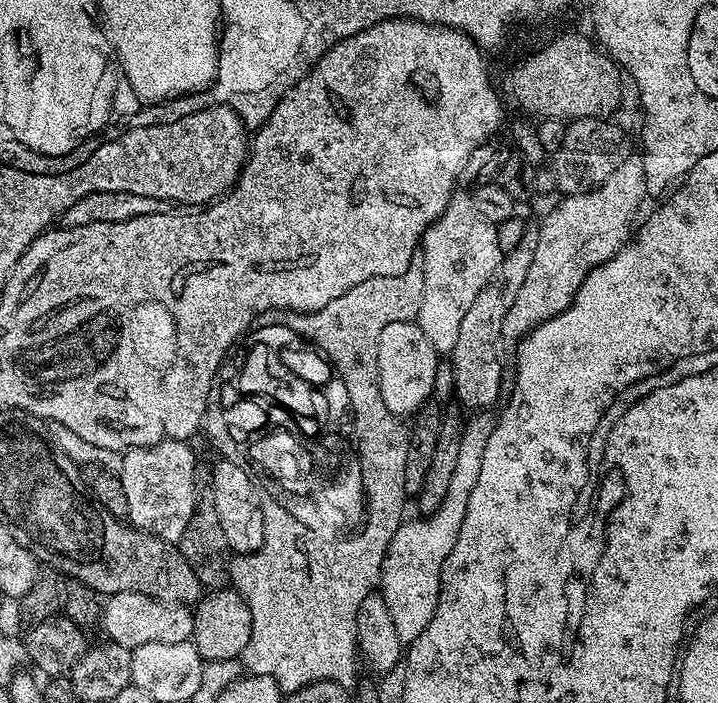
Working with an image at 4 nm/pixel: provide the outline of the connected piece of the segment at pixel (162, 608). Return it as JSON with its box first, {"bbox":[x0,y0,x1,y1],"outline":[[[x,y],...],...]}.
{"bbox":[102,592,193,649],"outline":[[[119,592],[102,604],[102,632],[111,643],[133,649],[146,642],[186,642],[192,639],[193,609],[188,606],[163,604],[137,592]]]}

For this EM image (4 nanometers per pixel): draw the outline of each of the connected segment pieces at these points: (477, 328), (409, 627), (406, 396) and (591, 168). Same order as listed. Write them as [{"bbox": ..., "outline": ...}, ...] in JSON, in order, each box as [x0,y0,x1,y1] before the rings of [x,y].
[{"bbox":[450,227,539,410],"outline":[[[525,227],[522,242],[518,242],[514,250],[503,253],[498,270],[490,282],[486,282],[478,298],[474,298],[473,304],[466,310],[466,318],[462,318],[458,342],[454,342],[450,361],[456,388],[455,399],[461,400],[468,408],[476,408],[472,410],[488,410],[500,396],[500,387],[504,384],[504,364],[500,361],[500,344],[505,343],[502,326],[506,323],[510,306],[514,306],[514,298],[518,298],[518,286],[522,278],[526,278],[526,270],[530,270],[530,262],[534,262],[539,233],[539,227]]]},{"bbox":[378,414,494,646],"outline":[[[476,414],[472,422],[463,427],[460,434],[462,447],[458,449],[458,462],[450,481],[450,491],[438,510],[427,513],[424,520],[405,519],[398,526],[394,538],[384,555],[378,594],[390,610],[390,619],[394,621],[394,630],[398,630],[401,645],[407,646],[430,626],[434,610],[440,597],[440,579],[442,566],[458,542],[458,530],[462,530],[462,518],[466,518],[466,506],[470,503],[470,490],[478,482],[478,473],[482,470],[482,454],[486,454],[486,442],[494,427],[493,417],[488,414]]]},{"bbox":[378,321,440,418],"outline":[[[415,321],[392,322],[382,330],[378,346],[379,392],[386,408],[401,418],[418,412],[431,399],[440,356]]]},{"bbox":[550,118,633,196],"outline":[[[589,118],[587,120],[573,120],[568,129],[568,140],[564,140],[564,148],[560,148],[560,156],[555,159],[556,165],[550,168],[551,175],[556,176],[556,184],[560,187],[560,194],[573,196],[594,190],[628,156],[633,155],[633,141],[629,139],[623,127],[615,128],[604,118]]]}]

